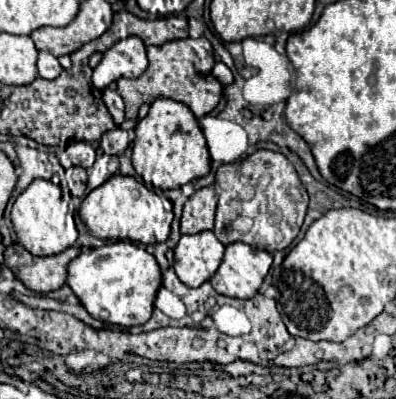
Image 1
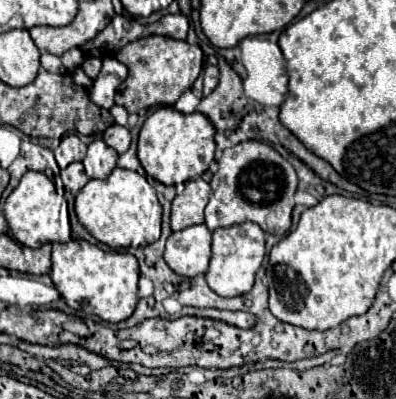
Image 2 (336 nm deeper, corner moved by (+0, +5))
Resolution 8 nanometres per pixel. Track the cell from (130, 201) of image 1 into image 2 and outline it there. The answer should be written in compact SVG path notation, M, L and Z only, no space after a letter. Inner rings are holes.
M115 168L105 180L89 180L75 198L75 212L87 232L111 248L151 244L161 236L161 204L155 188L133 170Z

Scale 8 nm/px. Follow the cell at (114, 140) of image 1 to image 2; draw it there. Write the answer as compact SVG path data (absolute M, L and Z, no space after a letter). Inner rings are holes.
M113 124L109 126L105 132L103 132L103 140L107 146L111 146L113 150L117 150L119 154L123 154L129 144L131 144L131 134L125 126L119 126L119 124Z

